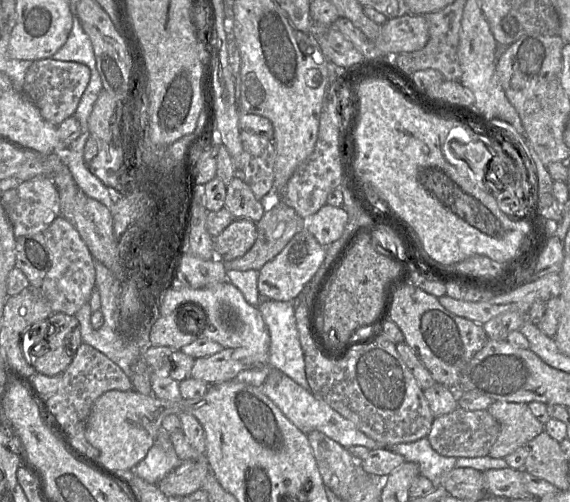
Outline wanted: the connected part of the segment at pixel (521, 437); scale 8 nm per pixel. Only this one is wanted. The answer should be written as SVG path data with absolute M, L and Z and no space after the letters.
M494 401L487 411L499 422L500 433L489 451L492 458L505 458L545 431L528 404Z

